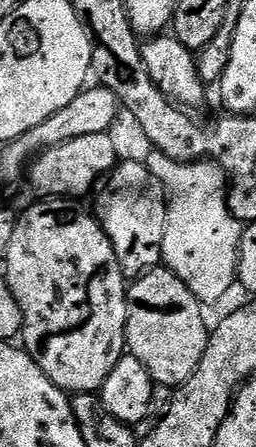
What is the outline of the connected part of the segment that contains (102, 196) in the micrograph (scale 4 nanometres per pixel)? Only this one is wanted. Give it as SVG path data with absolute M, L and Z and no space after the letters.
M121 160L112 170L110 180L112 182L100 194L95 194L94 216L114 247L114 255L125 278L135 279L157 268L164 255L168 214L164 190L151 168L140 161Z

